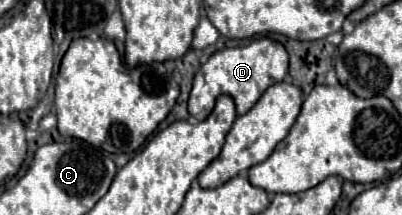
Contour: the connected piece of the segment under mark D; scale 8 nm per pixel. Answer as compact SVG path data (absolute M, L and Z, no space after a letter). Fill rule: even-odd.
M268 36L256 38L248 46L218 50L208 58L206 64L200 66L200 70L194 76L194 86L188 100L188 112L190 116L202 122L212 112L216 98L228 94L236 102L236 112L246 114L266 92L266 88L276 82L282 82L286 74L288 74L288 52L278 40L272 40Z

